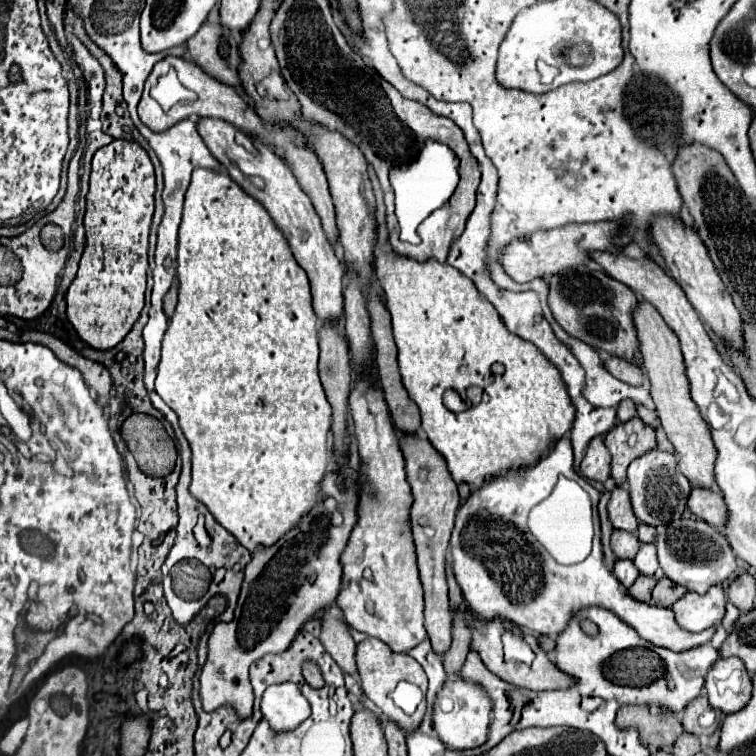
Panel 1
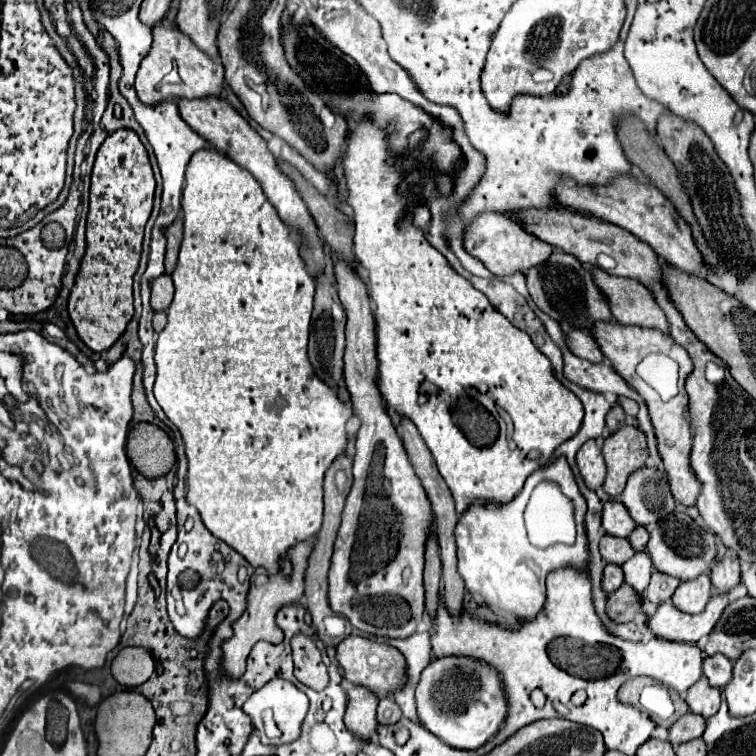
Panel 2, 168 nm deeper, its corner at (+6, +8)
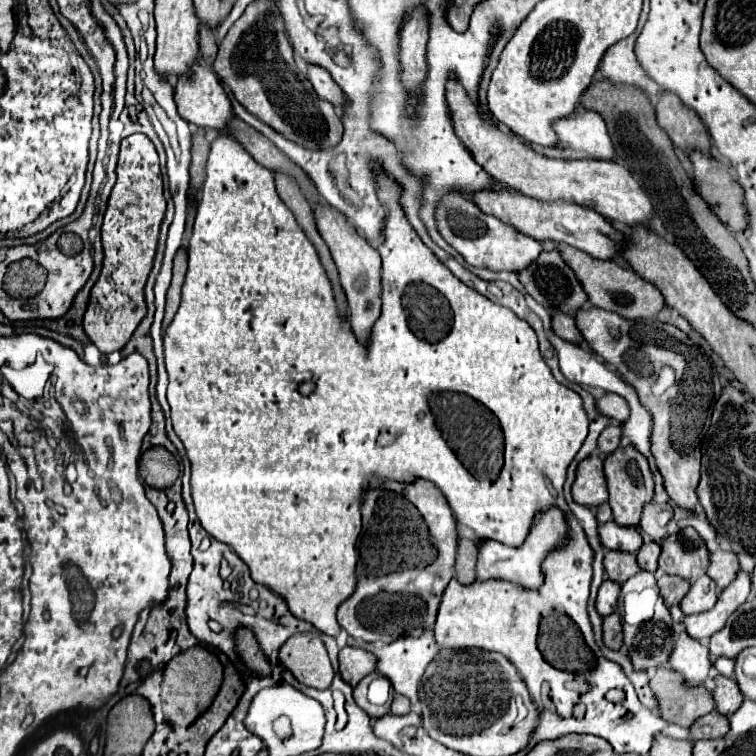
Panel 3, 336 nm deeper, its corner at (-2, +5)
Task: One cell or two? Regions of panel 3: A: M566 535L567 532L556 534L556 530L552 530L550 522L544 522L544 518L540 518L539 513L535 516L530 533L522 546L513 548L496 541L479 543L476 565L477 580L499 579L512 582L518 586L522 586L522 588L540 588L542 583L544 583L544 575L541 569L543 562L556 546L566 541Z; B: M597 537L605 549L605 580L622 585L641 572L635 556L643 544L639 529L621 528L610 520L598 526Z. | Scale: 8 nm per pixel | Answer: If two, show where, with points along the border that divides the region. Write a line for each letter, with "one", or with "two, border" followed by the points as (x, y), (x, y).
A: one
B: two, border (605, 551), (611, 549), (619, 552), (629, 552), (634, 555)

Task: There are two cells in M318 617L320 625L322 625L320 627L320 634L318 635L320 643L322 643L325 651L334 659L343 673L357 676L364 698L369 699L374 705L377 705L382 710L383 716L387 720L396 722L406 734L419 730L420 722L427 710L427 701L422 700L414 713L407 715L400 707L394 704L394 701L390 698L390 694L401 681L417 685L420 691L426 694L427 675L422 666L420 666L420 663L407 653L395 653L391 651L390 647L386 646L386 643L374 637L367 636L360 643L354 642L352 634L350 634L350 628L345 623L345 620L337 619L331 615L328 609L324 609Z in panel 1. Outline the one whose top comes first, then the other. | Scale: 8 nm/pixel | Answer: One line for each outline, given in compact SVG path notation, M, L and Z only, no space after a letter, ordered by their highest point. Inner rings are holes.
M324 609L318 615L320 625L320 643L324 646L328 655L334 659L343 673L357 676L356 662L354 655L356 652L356 642L350 628L345 620L337 619L328 609Z
M367 636L364 641L356 644L354 660L357 668L357 679L362 687L364 698L369 699L374 705L377 705L382 710L383 716L387 720L396 722L406 734L419 730L420 722L427 710L427 701L422 700L414 713L407 715L400 707L394 704L394 701L390 698L390 694L401 681L417 685L420 691L426 694L427 675L422 666L420 666L420 663L407 653L395 653L391 651L390 647L386 646L386 643L370 636Z

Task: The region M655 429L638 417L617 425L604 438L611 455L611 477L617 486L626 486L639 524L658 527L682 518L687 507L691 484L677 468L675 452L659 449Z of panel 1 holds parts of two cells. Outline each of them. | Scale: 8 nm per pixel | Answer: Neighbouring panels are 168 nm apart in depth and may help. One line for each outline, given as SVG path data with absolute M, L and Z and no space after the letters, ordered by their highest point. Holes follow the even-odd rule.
M638 417L617 425L604 438L611 455L611 477L617 486L626 486L628 466L657 446L655 429Z
M658 446L646 455L634 459L628 466L626 488L630 494L631 506L639 524L658 527L669 525L682 518L687 507L691 484L677 468L675 452L659 449Z

